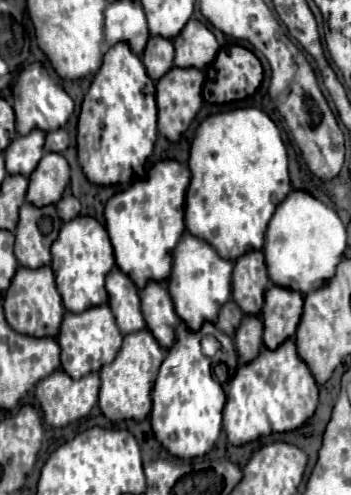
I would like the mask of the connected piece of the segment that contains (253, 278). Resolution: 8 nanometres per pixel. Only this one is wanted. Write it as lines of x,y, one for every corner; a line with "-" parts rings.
247,251
235,261
231,295
247,315
259,315
267,289
267,267
261,251

